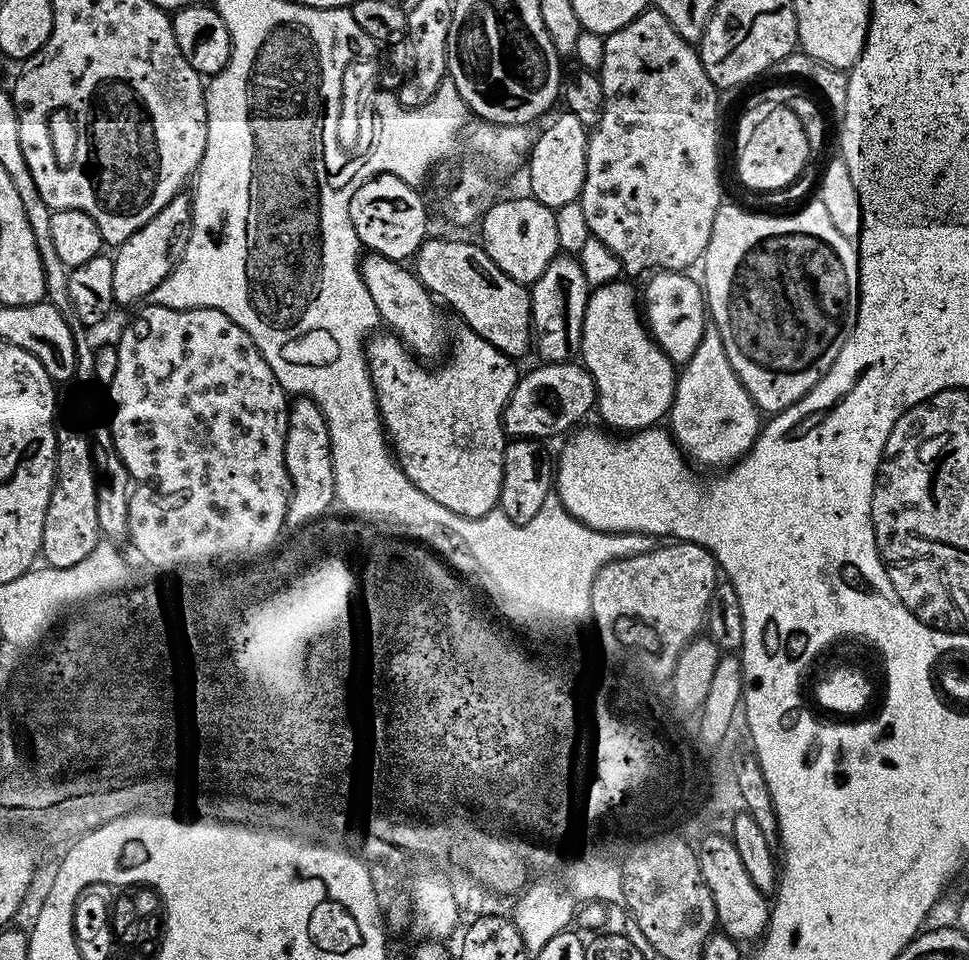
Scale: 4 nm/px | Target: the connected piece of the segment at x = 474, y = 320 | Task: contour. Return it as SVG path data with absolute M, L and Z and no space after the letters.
M425 239L414 257L415 274L424 283L425 288L432 293L437 301L443 302L445 300L464 319L461 321L467 328L474 330L482 338L486 338L486 342L490 342L490 346L494 346L499 352L504 352L513 358L519 358L527 348L529 351L534 340L532 335L531 291L525 285L506 275L484 253L484 249L479 243L473 242L471 244L468 240L432 239Z

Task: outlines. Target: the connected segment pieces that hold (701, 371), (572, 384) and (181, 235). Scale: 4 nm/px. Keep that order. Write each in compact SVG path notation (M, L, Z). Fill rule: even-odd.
M711 322L704 325L702 342L698 342L698 350L694 350L692 357L679 369L676 393L672 399L672 409L666 417L666 424L673 440L680 445L680 451L689 461L697 460L708 468L716 468L715 470L741 460L752 449L753 442L760 435L762 413L742 386L738 374L734 374L734 366L730 366L730 358L726 358L726 346L722 346L722 334L718 334L715 324Z
M575 361L547 362L524 373L503 410L504 433L511 439L547 440L558 434L565 435L583 420L582 416L592 412L596 403L596 384L588 369Z
M187 195L176 196L146 226L142 226L126 242L115 249L112 256L114 266L114 301L120 304L136 304L147 301L155 288L168 277L182 258L192 233L192 201Z

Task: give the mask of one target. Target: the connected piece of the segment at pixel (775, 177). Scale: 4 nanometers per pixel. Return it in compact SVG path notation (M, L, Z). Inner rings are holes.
M787 103L756 104L749 112L740 116L736 124L736 172L748 188L756 192L772 192L775 188L784 188L800 176L800 171L808 164L810 153L806 146L806 133L802 131L802 122L790 110Z

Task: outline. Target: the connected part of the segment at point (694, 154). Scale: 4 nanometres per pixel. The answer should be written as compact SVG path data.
M652 6L642 13L634 22L630 22L622 30L612 32L604 37L604 53L602 66L598 73L604 95L604 107L600 109L600 121L588 134L586 150L586 178L580 191L579 202L586 216L586 226L591 237L602 242L607 250L620 260L623 271L644 272L659 270L662 272L687 273L691 264L699 265L704 259L704 251L710 242L710 230L714 230L714 218L722 203L720 197L720 152L716 149L716 135L720 132L720 100L718 89L706 74L700 61L699 51L689 41L684 40L659 10Z

